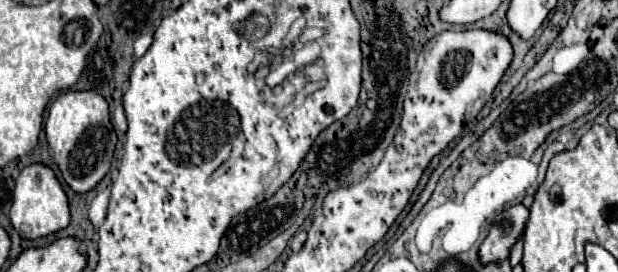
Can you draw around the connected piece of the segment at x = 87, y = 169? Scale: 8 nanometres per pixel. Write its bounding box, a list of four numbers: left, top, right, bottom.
[46,90,118,194]

